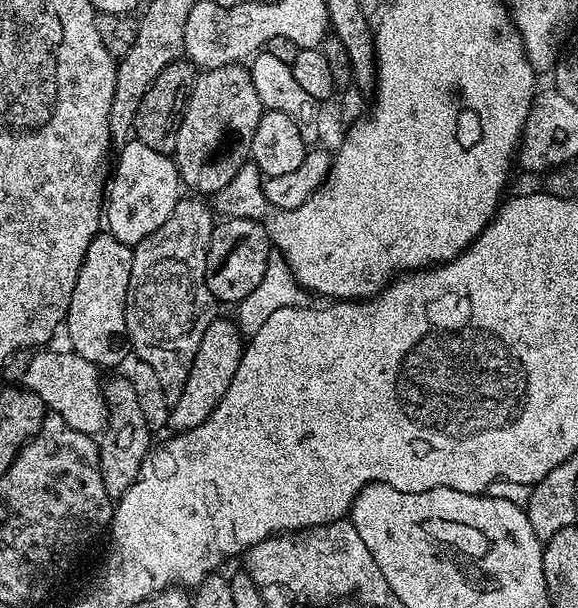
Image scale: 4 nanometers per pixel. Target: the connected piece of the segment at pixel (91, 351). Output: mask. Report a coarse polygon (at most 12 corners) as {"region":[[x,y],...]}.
{"region":[[98,233],[79,269],[68,346],[99,369],[131,351],[133,247]]}

